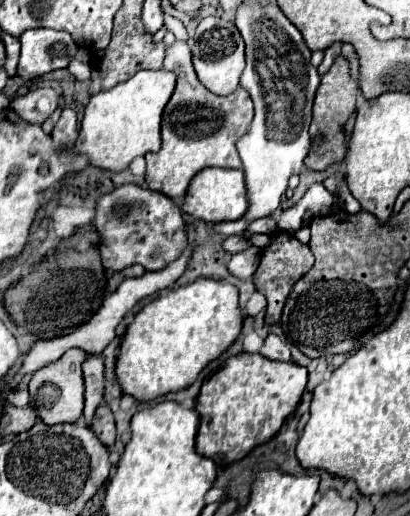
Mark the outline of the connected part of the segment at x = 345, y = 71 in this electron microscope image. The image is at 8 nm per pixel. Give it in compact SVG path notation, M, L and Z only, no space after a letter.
M337 56L329 72L321 78L321 86L317 88L315 104L313 104L313 122L311 122L311 150L305 158L305 166L311 170L327 170L335 162L343 162L345 152L347 152L347 142L345 142L345 130L343 126L337 126L335 118L341 118L339 124L345 124L349 114L343 114L345 104L349 106L349 96L355 94L355 80L349 76L349 62L343 56Z

